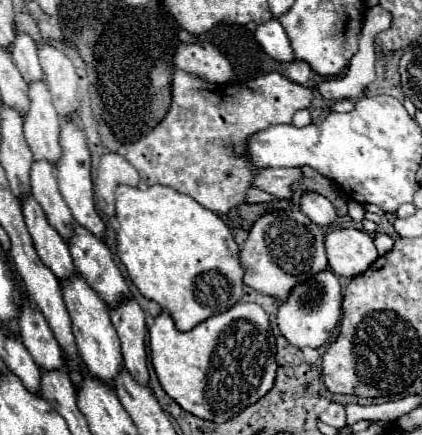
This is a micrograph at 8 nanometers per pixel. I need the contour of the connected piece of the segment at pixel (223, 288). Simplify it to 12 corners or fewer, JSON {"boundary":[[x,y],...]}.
{"boundary":[[164,185],[116,191],[118,257],[190,331],[242,297],[226,223]]}

